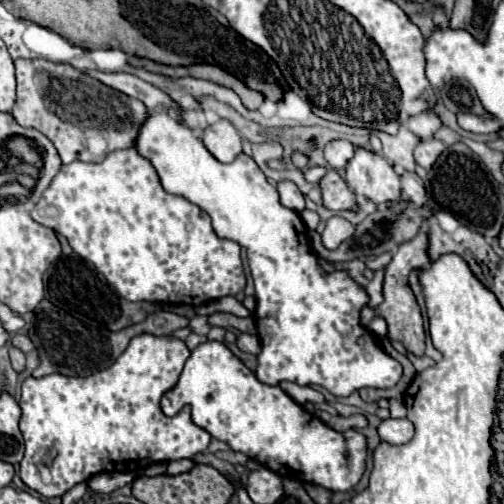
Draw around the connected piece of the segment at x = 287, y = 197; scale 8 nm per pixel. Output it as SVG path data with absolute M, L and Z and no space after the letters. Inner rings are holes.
M279 181L277 183L277 191L279 191L279 199L285 207L301 213L305 209L305 197L301 195L301 191L297 189L295 183L291 181Z

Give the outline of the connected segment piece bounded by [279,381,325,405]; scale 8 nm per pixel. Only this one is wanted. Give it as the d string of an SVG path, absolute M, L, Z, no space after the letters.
M281 381L279 383L279 387L293 399L293 401L297 401L299 405L303 405L303 403L323 403L325 399L323 399L323 395L319 393L319 391L315 391L315 389L311 389L311 387L301 387L301 385L297 385L297 383L287 383L287 381Z

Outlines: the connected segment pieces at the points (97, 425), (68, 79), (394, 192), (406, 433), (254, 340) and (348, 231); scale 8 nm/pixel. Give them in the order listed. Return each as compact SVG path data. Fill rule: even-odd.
M137 335L135 339L131 339L131 343L129 343L129 347L127 347L127 351L111 365L111 367L107 367L107 369L103 369L103 371L99 371L99 373L95 373L95 375L91 375L91 377L63 377L63 375L59 375L59 373L53 373L53 375L47 375L47 377L41 377L41 379L35 379L35 377L27 377L25 381L23 381L23 395L21 395L21 399L19 399L19 407L21 407L21 411L23 411L23 415L21 415L21 423L19 423L19 429L21 429L21 433L23 433L23 439L25 439L25 457L23 457L23 461L21 461L21 481L29 487L29 489L33 489L33 491L37 491L39 495L43 495L43 497L61 497L61 495L65 495L69 489L73 489L77 483L83 483L83 481L87 481L87 479L91 479L93 475L97 475L97 473L133 473L133 475L141 475L149 465L153 465L153 463L169 463L169 461L175 461L175 459L185 459L185 457L193 457L193 455L197 455L197 453L201 453L201 451L205 451L207 449L207 445L209 445L209 441L211 441L211 435L205 431L205 429L201 429L199 425L195 425L193 421L191 421L191 409L189 407L183 407L175 417L167 417L167 415L163 415L163 411L161 411L161 397L167 393L167 391L171 391L175 385L177 385L177 381L179 381L179 377L181 377L181 371L183 371L183 365L185 365L185 361L189 359L189 355L191 355L191 351L187 349L187 345L185 345L185 341L183 339L177 339L177 337L169 337L169 335L165 335L165 337L155 337L155 335Z
M15 59L15 77L17 77L17 101L11 109L11 115L21 127L33 127L43 135L47 135L53 141L55 149L59 151L63 165L69 165L73 161L87 161L87 153L89 153L87 141L95 135L105 139L109 151L133 147L135 135L143 119L147 117L147 107L143 107L143 103L103 85L95 77L67 63L53 63L47 59Z
M357 147L355 157L347 163L347 185L373 203L397 201L401 183L395 169L377 153Z
M403 417L403 419L385 419L381 421L381 425L377 427L379 437L391 445L403 445L413 437L413 423Z
M240 333L237 337L237 347L243 353L251 353L251 355L259 355L261 351L261 341L258 335L249 335L249 333Z
M335 215L335 217L327 219L327 223L325 223L325 231L321 233L323 245L329 245L329 249L337 249L345 239L349 239L353 235L353 231L355 231L355 227L347 219Z

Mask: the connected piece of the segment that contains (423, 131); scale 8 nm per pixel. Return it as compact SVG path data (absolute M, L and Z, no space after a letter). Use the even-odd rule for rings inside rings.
M423 111L423 113L419 113L419 115L413 115L411 119L409 119L409 129L417 135L417 137L421 137L421 139L429 139L429 137L433 137L439 129L441 129L441 119L439 119L439 115L435 113L435 111Z

